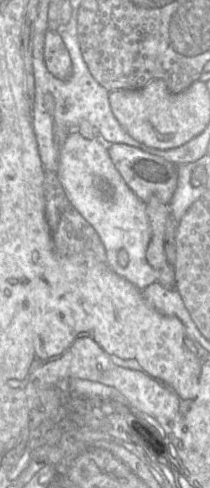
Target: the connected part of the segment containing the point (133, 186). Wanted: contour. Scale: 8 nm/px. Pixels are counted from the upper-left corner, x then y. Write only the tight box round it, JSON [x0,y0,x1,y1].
[108,144,178,205]

